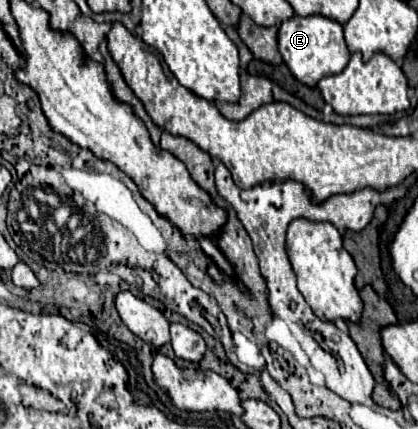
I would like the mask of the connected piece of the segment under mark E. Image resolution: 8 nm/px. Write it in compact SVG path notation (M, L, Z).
M293 16L285 20L279 28L279 52L283 62L289 66L291 74L305 86L317 86L317 82L325 76L333 76L345 70L349 64L349 48L343 40L343 26L325 16Z

